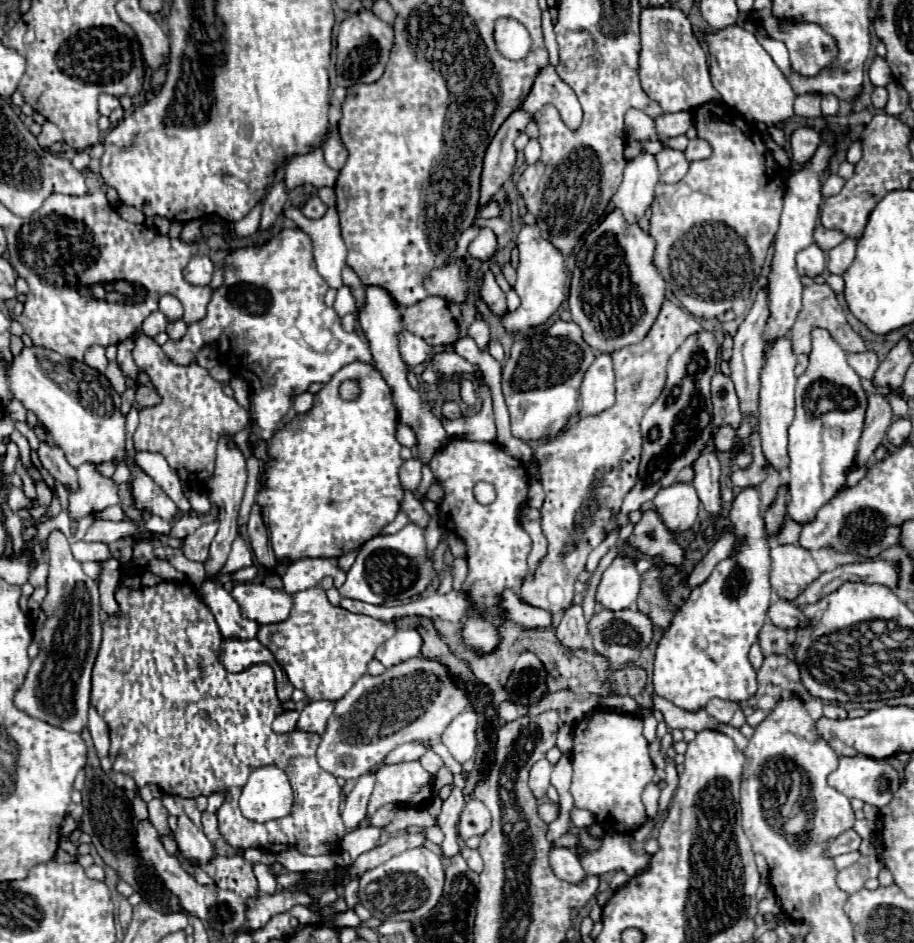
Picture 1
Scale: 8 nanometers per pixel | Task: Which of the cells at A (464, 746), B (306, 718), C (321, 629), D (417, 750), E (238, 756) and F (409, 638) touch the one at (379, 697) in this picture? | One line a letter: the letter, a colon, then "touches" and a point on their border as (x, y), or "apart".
A: touches (449, 723)
B: touches (328, 719)
C: touches (351, 687)
D: touches (391, 751)
E: touches (319, 764)
F: touches (404, 661)

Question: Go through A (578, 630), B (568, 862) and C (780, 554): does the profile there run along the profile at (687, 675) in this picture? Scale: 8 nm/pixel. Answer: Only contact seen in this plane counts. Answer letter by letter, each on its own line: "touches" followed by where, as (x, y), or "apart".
A: apart
B: apart
C: touches (769, 570)

